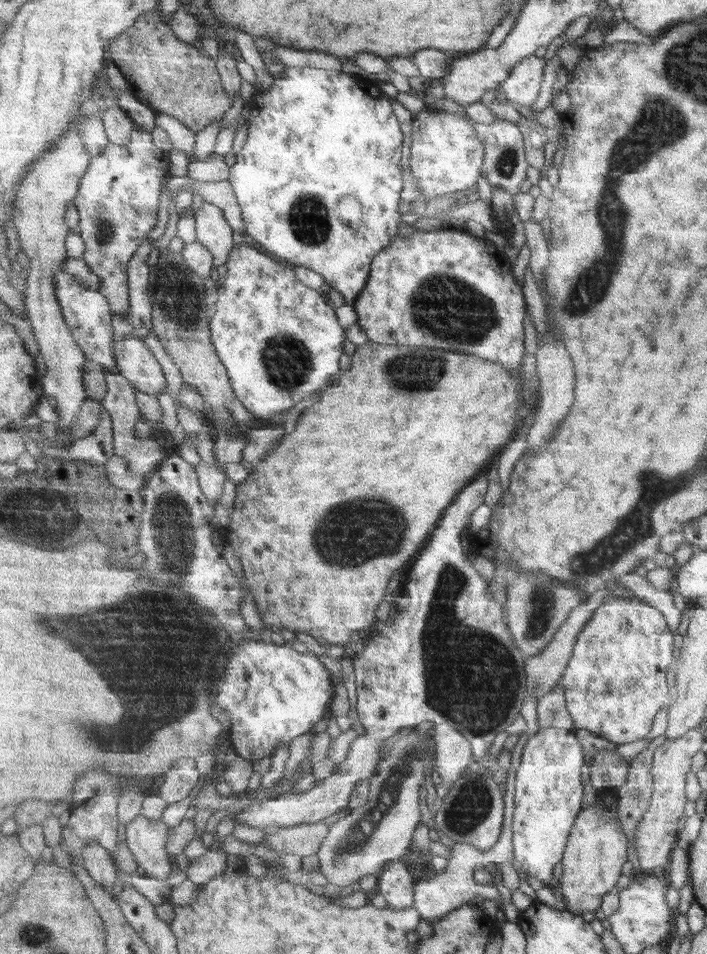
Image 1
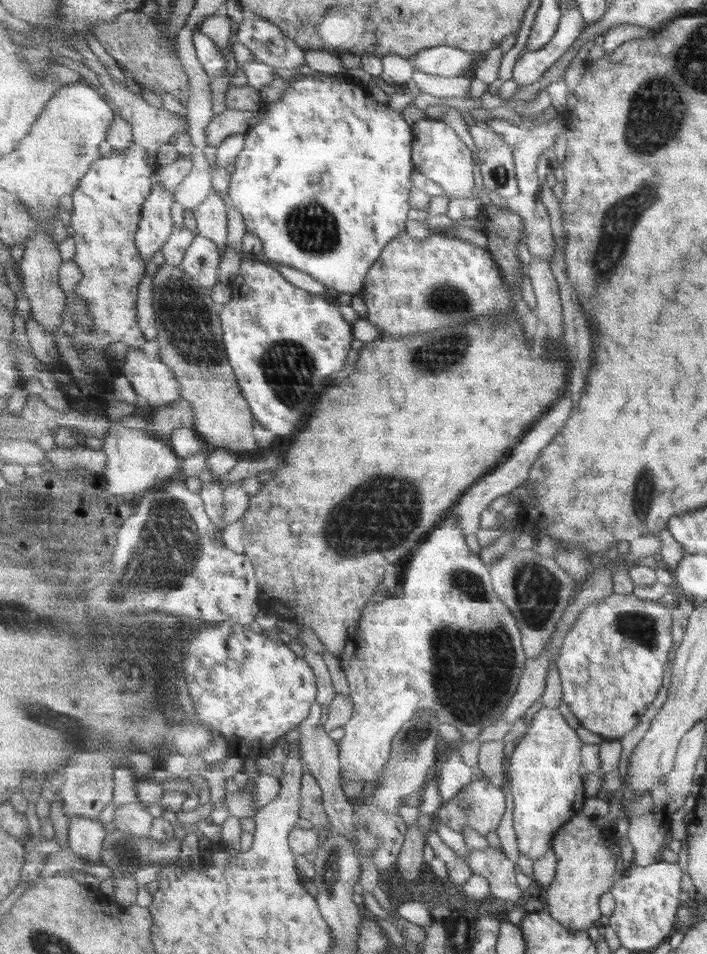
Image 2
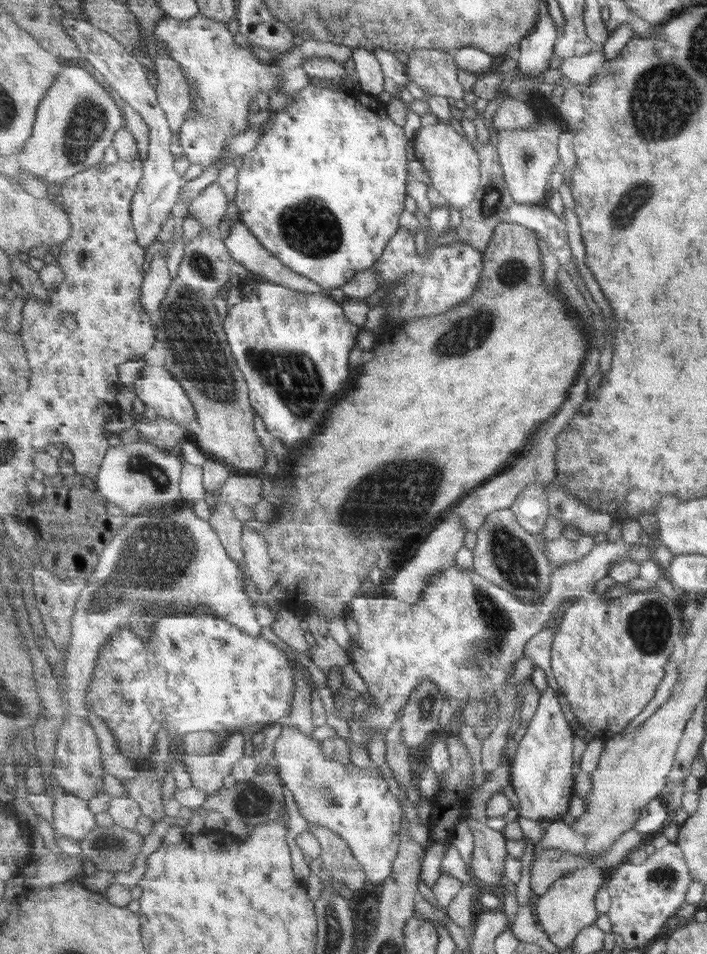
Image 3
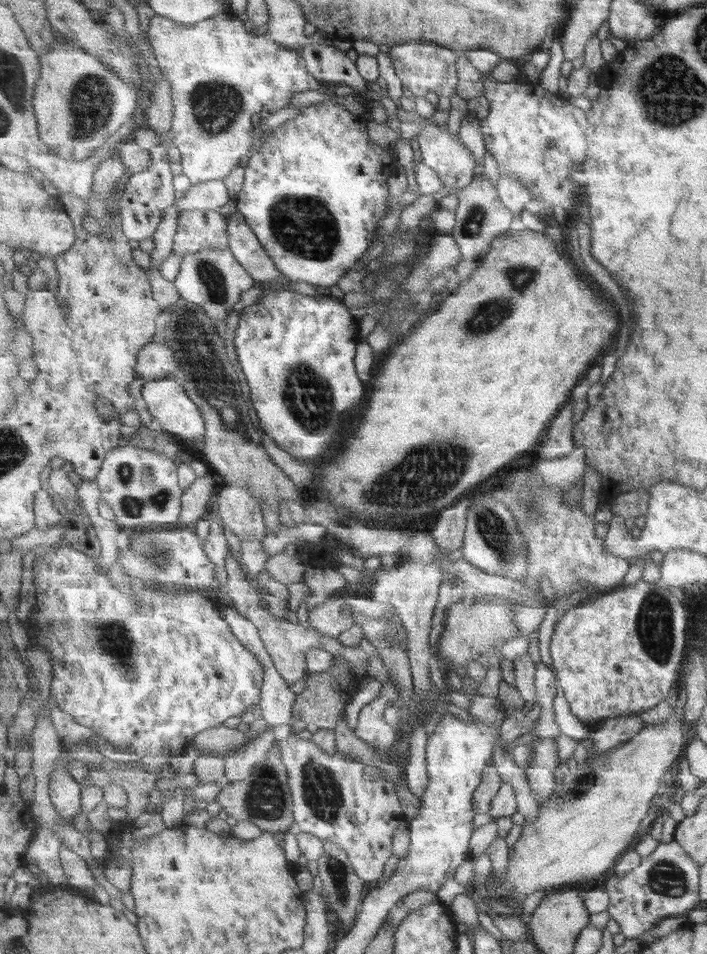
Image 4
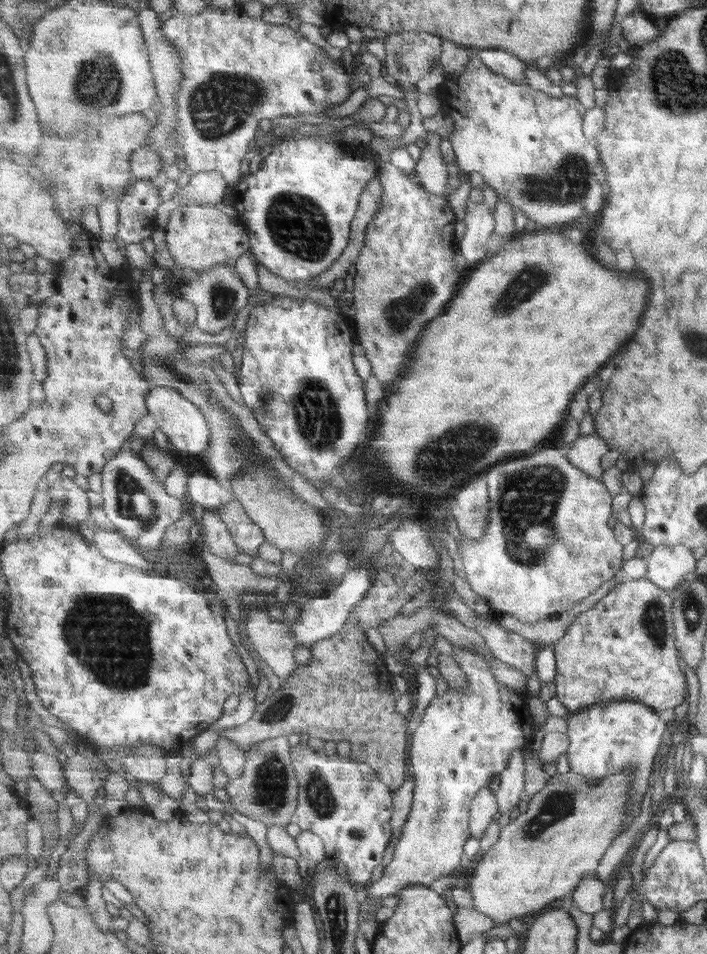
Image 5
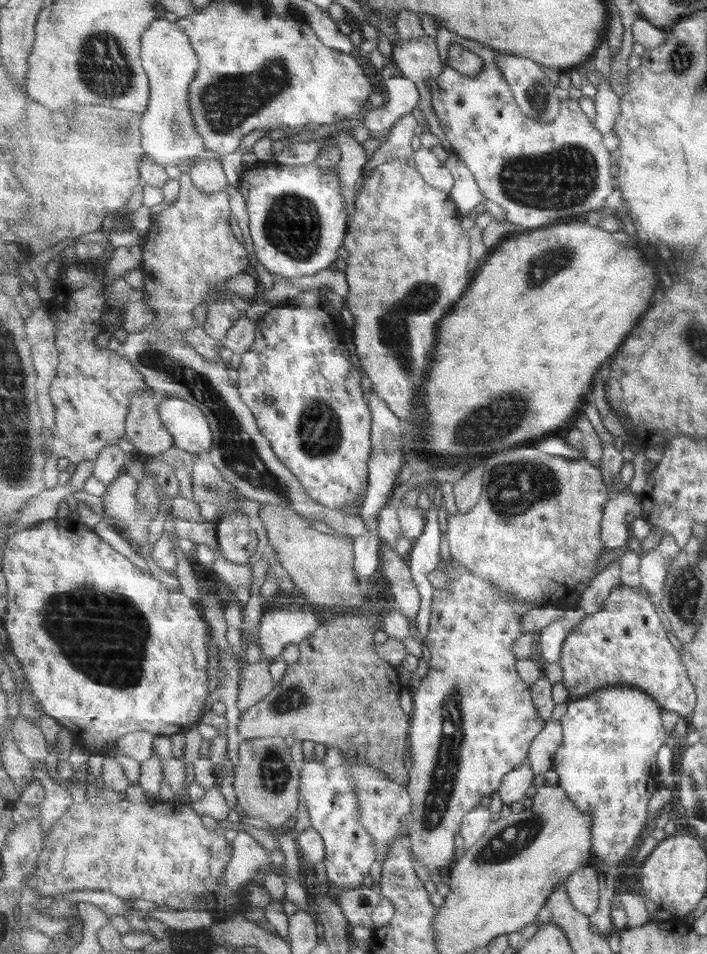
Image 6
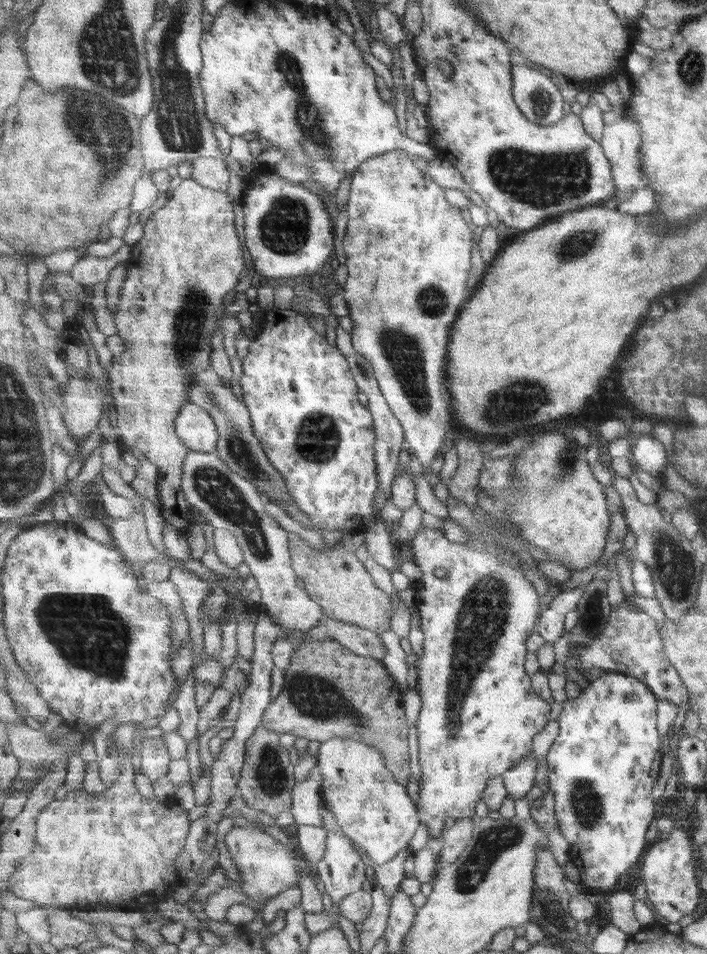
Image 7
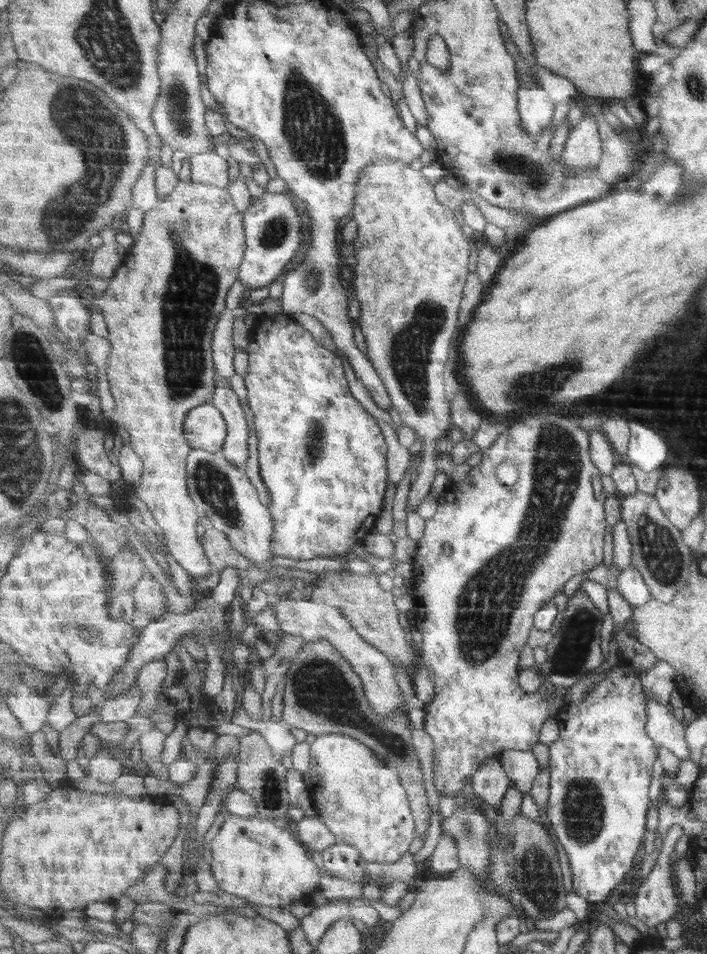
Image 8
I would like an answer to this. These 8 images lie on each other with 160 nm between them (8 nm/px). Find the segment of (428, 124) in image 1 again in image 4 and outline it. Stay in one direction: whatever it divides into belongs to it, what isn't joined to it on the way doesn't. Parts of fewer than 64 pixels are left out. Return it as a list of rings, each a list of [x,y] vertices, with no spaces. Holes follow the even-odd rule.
[[[429,125],[428,127],[423,127],[417,137],[422,156],[421,162],[434,168],[444,185],[447,188],[456,190],[454,194],[457,195],[474,181],[477,162],[475,162],[475,156],[471,154],[471,150],[465,146],[465,142],[459,135],[453,135],[447,128],[439,125]]]

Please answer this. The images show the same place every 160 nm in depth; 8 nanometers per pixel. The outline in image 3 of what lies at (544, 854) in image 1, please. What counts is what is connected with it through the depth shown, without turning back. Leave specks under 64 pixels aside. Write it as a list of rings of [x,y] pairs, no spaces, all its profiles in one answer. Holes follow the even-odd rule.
[[[546,687],[529,725],[525,737],[518,743],[517,756],[510,766],[511,786],[518,797],[519,812],[530,820],[562,820],[570,812],[573,781],[577,766],[574,762],[575,736],[577,736],[551,687]]]

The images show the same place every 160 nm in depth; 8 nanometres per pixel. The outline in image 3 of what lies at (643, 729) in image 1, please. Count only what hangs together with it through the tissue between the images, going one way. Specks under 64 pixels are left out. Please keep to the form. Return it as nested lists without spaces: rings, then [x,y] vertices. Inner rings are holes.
[[[621,539],[614,542],[601,541],[593,550],[577,562],[568,562],[554,568],[551,588],[542,600],[527,604],[508,590],[487,580],[475,570],[464,571],[453,563],[444,573],[430,578],[418,603],[393,600],[390,597],[359,596],[351,604],[352,618],[358,625],[358,635],[351,641],[350,662],[368,687],[373,704],[370,713],[362,719],[351,718],[348,722],[351,741],[355,745],[367,745],[371,728],[389,733],[397,723],[400,712],[410,701],[412,691],[420,687],[426,678],[432,680],[443,696],[457,699],[460,705],[469,698],[483,702],[486,696],[497,697],[510,680],[516,664],[524,658],[527,643],[548,626],[560,606],[572,598],[574,603],[565,610],[566,615],[559,625],[552,646],[552,669],[561,692],[570,703],[578,723],[596,738],[609,740],[619,735],[631,720],[635,720],[645,706],[657,694],[661,680],[665,678],[667,656],[675,648],[675,640],[681,634],[681,605],[679,596],[665,596],[658,589],[643,592],[628,591],[618,598],[595,593],[595,584],[610,574],[613,561],[620,558],[633,561],[654,560],[646,543],[628,544]]]

